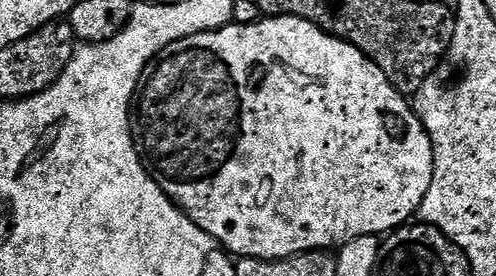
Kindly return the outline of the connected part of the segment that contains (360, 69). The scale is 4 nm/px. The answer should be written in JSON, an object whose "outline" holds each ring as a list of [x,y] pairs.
{"outline":[[[272,16],[261,18],[254,24],[231,22],[212,32],[192,34],[172,42],[172,46],[165,48],[153,61],[132,108],[130,129],[148,174],[185,216],[192,218],[200,230],[204,230],[234,258],[251,256],[253,260],[286,260],[302,252],[337,250],[356,238],[381,237],[411,223],[424,202],[424,194],[428,194],[428,186],[432,186],[434,147],[411,101],[394,89],[384,70],[380,70],[380,66],[376,66],[376,62],[367,58],[360,49],[298,16]]]}

